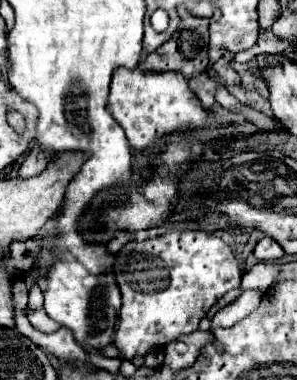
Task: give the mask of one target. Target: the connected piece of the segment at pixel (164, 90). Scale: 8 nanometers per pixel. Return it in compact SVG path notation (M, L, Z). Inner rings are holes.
M118 68L112 76L108 110L114 120L124 128L130 146L136 150L146 150L162 136L172 134L182 128L204 128L208 122L208 112L202 108L196 94L190 90L186 78L178 72L142 72Z

